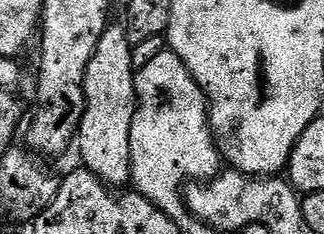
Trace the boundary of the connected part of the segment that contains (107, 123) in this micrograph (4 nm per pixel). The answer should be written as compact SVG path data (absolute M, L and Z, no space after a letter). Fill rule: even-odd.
M108 25L107 31L97 44L97 52L93 52L93 60L89 60L89 68L85 72L85 100L87 106L83 110L83 119L79 125L77 147L83 157L82 165L93 172L112 188L123 188L131 182L131 121L135 118L135 75L137 69L131 59L132 44L127 39L126 29L122 25Z

